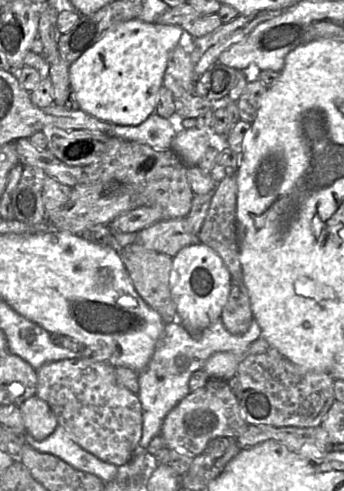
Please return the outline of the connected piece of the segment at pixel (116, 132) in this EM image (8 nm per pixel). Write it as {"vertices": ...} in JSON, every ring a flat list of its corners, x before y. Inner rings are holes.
{"vertices":[[153,113,141,124,114,125,110,131,104,132,125,141,145,143,158,150,167,150,171,149,172,141,179,130,179,126,172,119]]}

